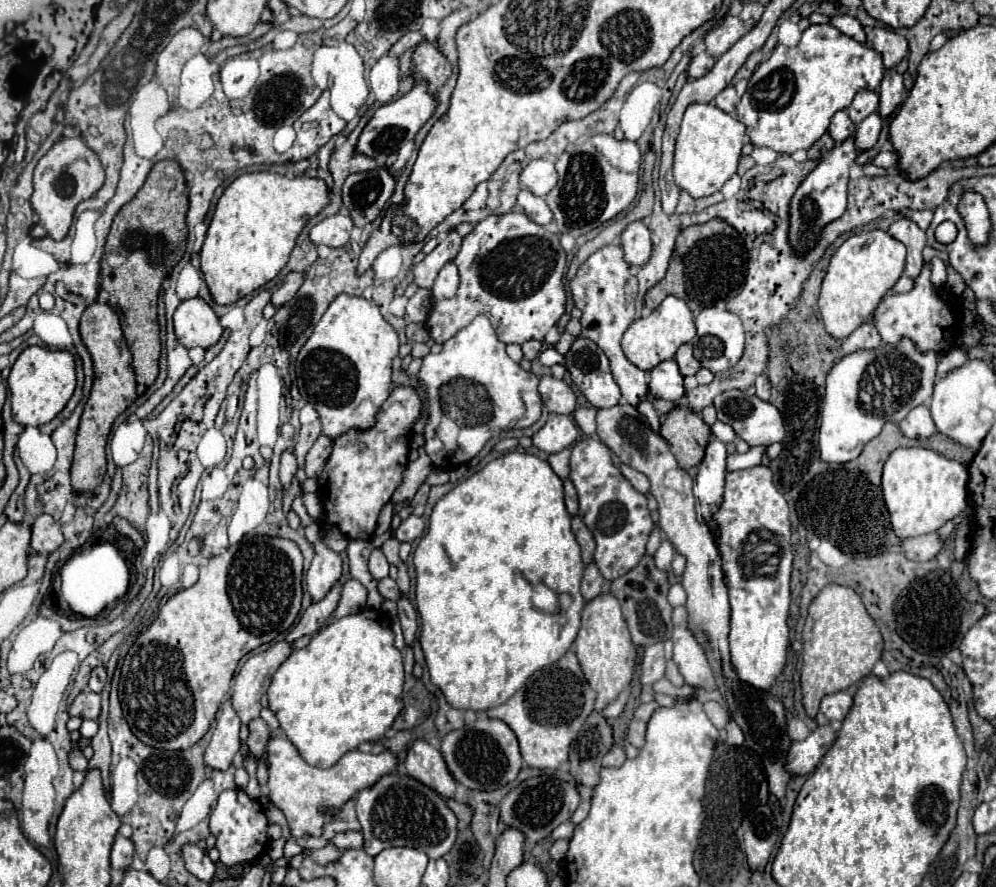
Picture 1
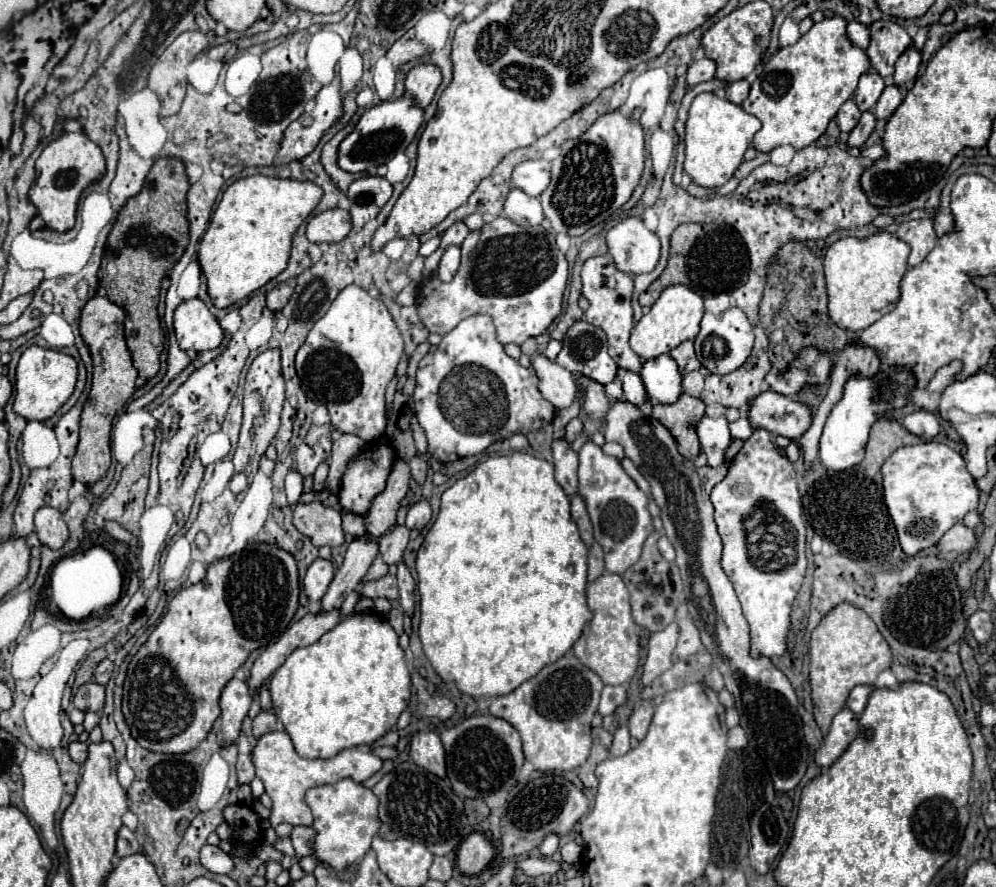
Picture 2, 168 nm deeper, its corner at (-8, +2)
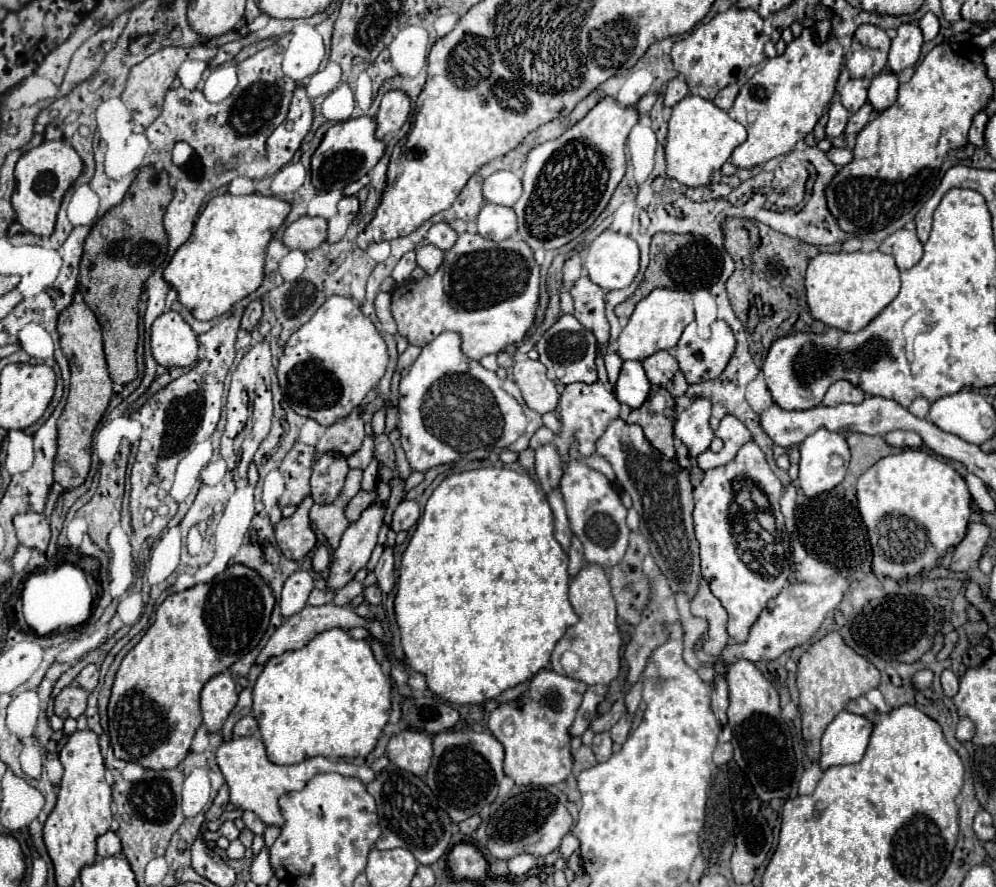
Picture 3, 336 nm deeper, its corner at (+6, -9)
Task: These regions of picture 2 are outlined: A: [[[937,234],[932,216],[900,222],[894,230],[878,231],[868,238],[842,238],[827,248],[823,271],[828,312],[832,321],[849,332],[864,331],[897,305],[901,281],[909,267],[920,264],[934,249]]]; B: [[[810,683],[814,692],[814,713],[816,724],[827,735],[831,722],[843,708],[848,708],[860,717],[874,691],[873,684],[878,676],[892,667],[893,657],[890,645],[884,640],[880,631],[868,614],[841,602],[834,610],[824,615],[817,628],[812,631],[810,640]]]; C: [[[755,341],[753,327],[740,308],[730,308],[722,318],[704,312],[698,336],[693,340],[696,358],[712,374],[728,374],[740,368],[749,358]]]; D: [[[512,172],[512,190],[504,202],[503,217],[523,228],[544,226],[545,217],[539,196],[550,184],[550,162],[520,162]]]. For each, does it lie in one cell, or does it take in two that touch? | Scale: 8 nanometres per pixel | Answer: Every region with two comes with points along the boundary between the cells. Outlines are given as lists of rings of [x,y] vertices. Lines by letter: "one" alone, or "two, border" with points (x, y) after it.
A: two, border (893, 230), (909, 246), (910, 250), (906, 261), (909, 266)
B: two, border (872, 685), (858, 684), (855, 686), (847, 695), (845, 706)
C: one
D: two, border (512, 187), (517, 187), (529, 195), (538, 197)

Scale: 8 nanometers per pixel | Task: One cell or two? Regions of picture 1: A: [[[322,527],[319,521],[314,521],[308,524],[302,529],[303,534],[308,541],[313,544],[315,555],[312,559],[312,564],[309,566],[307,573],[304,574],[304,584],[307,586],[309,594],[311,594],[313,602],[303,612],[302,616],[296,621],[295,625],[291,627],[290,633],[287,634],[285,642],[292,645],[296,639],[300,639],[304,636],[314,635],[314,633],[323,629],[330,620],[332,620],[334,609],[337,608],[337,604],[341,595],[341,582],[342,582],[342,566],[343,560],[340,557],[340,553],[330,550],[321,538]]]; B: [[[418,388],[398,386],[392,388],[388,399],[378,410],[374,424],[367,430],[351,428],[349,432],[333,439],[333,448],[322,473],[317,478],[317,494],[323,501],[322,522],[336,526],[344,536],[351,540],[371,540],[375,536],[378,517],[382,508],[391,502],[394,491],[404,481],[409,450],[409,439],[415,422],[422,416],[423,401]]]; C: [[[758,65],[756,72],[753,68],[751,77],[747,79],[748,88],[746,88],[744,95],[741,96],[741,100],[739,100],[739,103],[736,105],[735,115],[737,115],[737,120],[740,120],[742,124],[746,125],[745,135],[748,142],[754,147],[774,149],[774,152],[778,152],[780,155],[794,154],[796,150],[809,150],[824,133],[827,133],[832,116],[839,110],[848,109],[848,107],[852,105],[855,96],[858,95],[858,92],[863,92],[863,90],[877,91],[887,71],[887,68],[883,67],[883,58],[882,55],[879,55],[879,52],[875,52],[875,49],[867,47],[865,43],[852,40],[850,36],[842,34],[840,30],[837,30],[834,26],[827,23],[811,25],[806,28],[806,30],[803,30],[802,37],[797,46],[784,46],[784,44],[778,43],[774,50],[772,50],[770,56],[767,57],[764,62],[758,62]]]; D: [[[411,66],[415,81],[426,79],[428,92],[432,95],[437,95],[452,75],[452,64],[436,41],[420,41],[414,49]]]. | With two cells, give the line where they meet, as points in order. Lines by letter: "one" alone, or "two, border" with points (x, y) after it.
A: two, border (340, 582), (321, 599), (313, 601)
B: one
C: one
D: one

